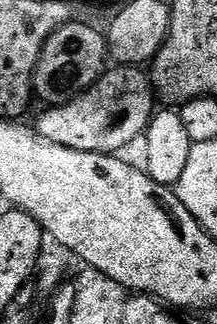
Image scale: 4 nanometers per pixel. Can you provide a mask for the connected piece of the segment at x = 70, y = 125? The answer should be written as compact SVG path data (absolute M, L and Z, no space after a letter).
M114 65L91 85L82 95L72 101L50 105L38 119L36 130L48 141L56 145L64 145L68 149L112 155L122 153L133 139L141 140L149 129L149 123L156 112L156 96L149 74L138 65Z

